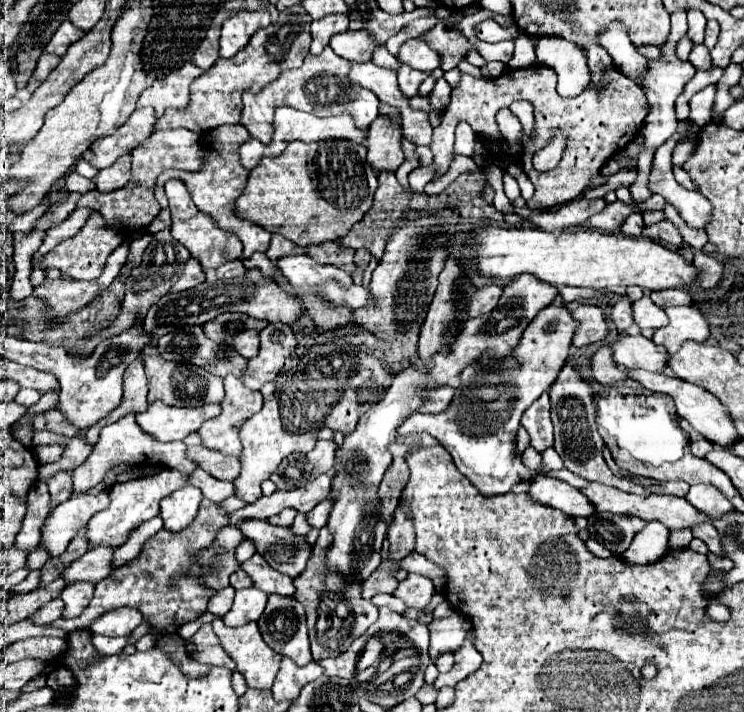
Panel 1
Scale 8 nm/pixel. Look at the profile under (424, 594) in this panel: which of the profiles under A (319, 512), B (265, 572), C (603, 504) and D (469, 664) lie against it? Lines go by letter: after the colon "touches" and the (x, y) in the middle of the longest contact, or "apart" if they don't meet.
A: apart
B: apart
C: apart
D: apart

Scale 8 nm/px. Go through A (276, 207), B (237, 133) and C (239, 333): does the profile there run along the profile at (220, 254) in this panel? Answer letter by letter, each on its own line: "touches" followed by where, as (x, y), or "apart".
A: apart
B: touches (200, 211)
C: apart

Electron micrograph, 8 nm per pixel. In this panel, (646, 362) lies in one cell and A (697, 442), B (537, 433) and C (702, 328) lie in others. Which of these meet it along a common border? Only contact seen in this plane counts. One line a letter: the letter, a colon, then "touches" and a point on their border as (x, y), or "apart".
A: apart
B: apart
C: touches (660, 346)

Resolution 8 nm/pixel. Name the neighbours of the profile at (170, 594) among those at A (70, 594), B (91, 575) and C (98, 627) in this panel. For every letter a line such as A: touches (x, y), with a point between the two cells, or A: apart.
A: touches (83, 608)
B: touches (106, 577)
C: touches (115, 609)

